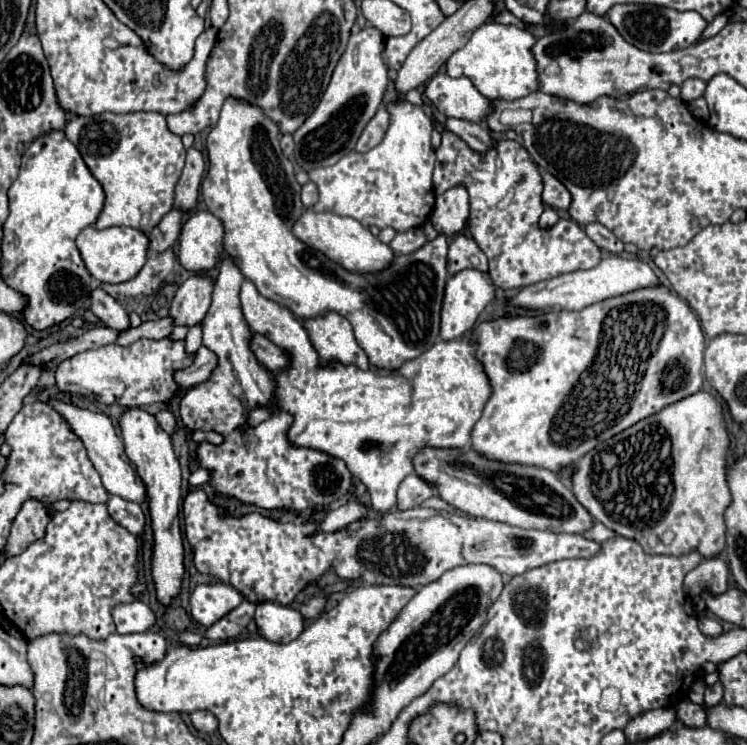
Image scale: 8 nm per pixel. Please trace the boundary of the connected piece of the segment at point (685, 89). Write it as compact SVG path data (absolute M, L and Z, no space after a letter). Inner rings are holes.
M690 78L690 80L686 80L686 82L682 84L682 94L680 94L680 98L682 98L684 102L696 100L696 98L700 98L700 96L704 94L704 90L706 90L706 82L704 82L704 80L700 80L700 78Z

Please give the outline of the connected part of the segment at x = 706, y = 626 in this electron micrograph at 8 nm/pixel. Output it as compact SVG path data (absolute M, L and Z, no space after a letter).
M708 616L700 618L698 626L700 626L700 630L702 630L706 636L712 636L712 638L716 638L716 636L722 634L722 626L720 626L720 622L718 622L718 620L712 620L712 618L708 618Z

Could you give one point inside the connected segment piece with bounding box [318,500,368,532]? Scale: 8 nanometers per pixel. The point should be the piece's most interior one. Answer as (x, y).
(340, 518)

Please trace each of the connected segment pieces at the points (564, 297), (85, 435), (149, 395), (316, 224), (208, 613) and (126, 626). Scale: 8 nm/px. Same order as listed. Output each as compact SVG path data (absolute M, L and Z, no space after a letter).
M610 256L604 258L598 266L590 268L590 270L578 270L578 272L570 272L570 274L562 274L558 278L552 280L544 280L532 286L522 288L510 302L514 306L522 306L522 308L536 308L536 310L546 310L546 308L558 308L558 310L582 310L590 304L602 302L606 298L614 298L614 296L622 296L640 288L648 288L648 286L658 286L660 280L654 274L654 270L636 258L622 258L622 256Z
M50 400L50 404L66 418L66 422L70 424L70 428L84 442L84 446L88 450L88 458L92 460L94 468L98 470L98 474L102 478L102 484L108 490L108 494L120 496L124 500L138 502L138 504L146 502L146 498L148 498L146 496L146 486L144 486L142 478L138 478L138 472L136 472L134 462L126 456L124 446L122 446L122 440L116 434L110 418L104 416L104 414L98 414L98 412L90 412L90 410L76 408L74 404L64 404L64 402L56 402L56 400Z
M136 340L130 346L108 344L94 350L80 352L60 362L54 370L56 386L60 392L92 396L104 404L118 404L124 408L148 406L154 402L170 402L182 392L176 384L176 370L188 368L194 362L194 354L188 354L184 340Z
M304 210L300 220L294 224L292 232L298 240L320 250L332 262L340 264L348 272L356 272L356 274L380 272L384 268L388 268L394 258L394 250L388 244L380 242L368 228L364 228L354 218L346 218L346 216L338 216L338 214L330 214L330 212L318 214L314 210Z
M198 584L190 596L190 614L202 626L212 626L230 610L234 610L244 596L230 584Z
M142 600L130 602L130 604L120 604L112 610L118 634L134 634L134 632L146 632L154 626L156 618L154 612L150 610L148 604Z

